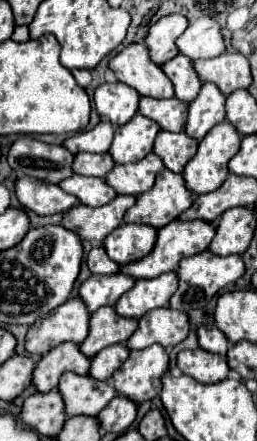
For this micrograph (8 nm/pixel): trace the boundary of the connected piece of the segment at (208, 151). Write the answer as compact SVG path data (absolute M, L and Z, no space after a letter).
M230 121L218 123L198 145L198 153L186 163L182 175L186 187L200 195L218 189L228 177L228 161L240 149L240 133Z

